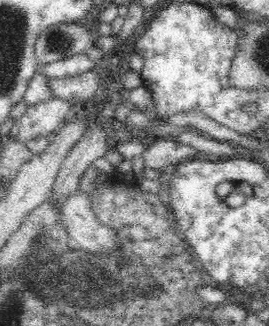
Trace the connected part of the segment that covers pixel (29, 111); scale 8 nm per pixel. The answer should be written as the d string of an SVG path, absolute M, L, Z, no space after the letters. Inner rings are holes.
M52 96L44 102L30 104L26 106L26 112L16 124L16 136L22 142L30 142L40 136L50 138L72 110L74 110L72 102L68 102L66 98L58 98L58 96Z

